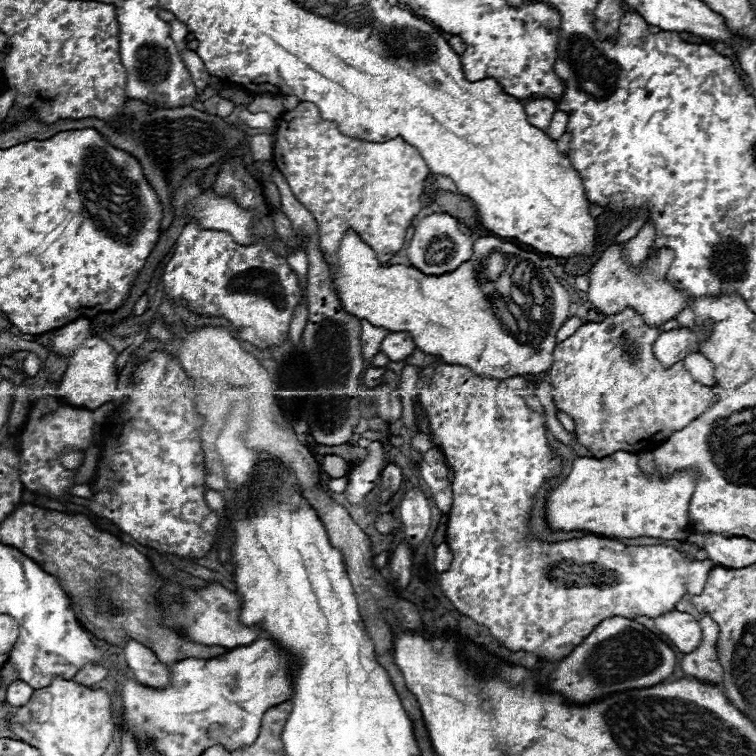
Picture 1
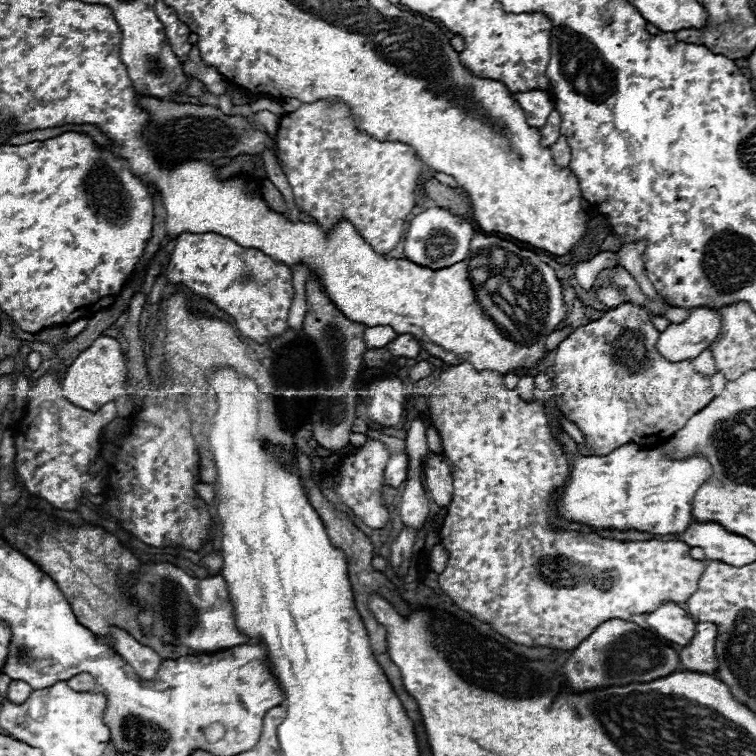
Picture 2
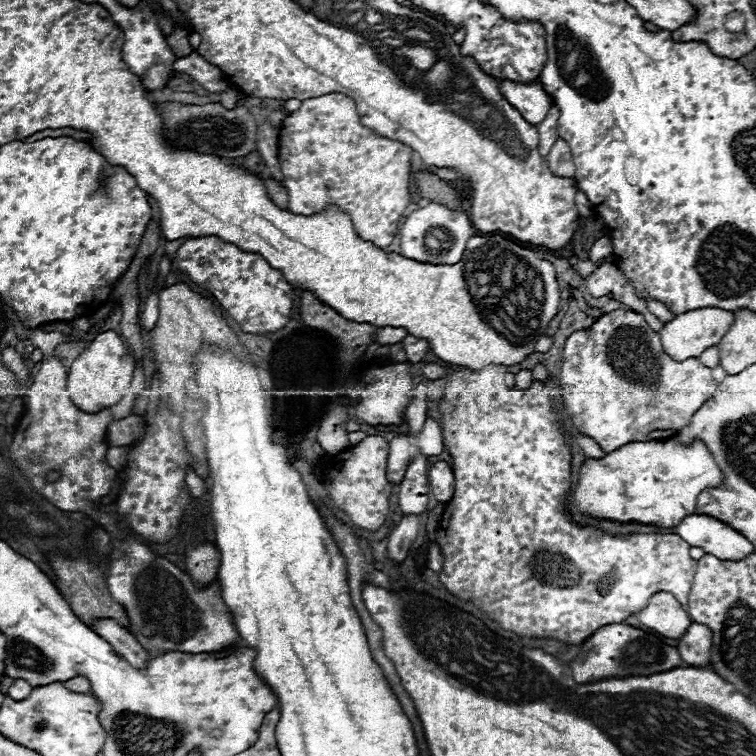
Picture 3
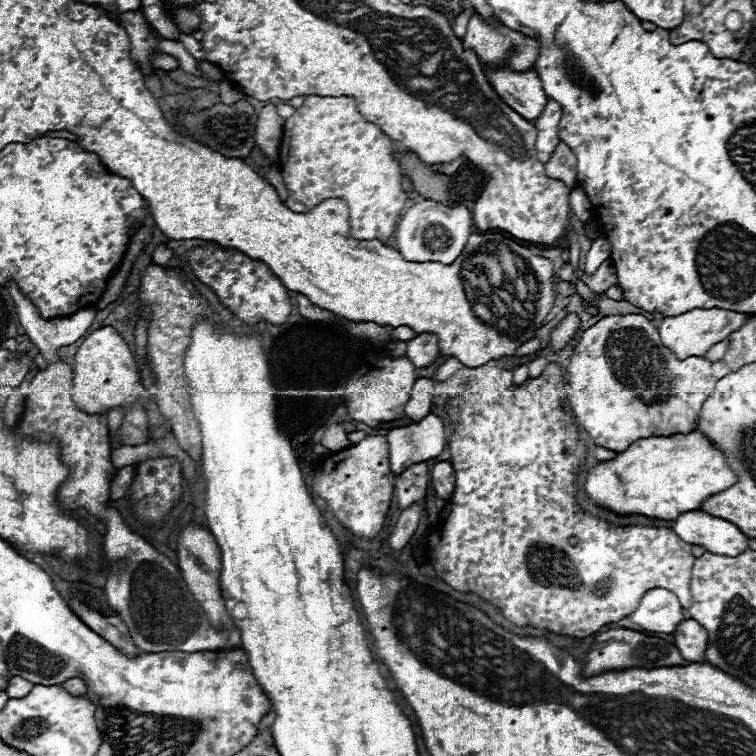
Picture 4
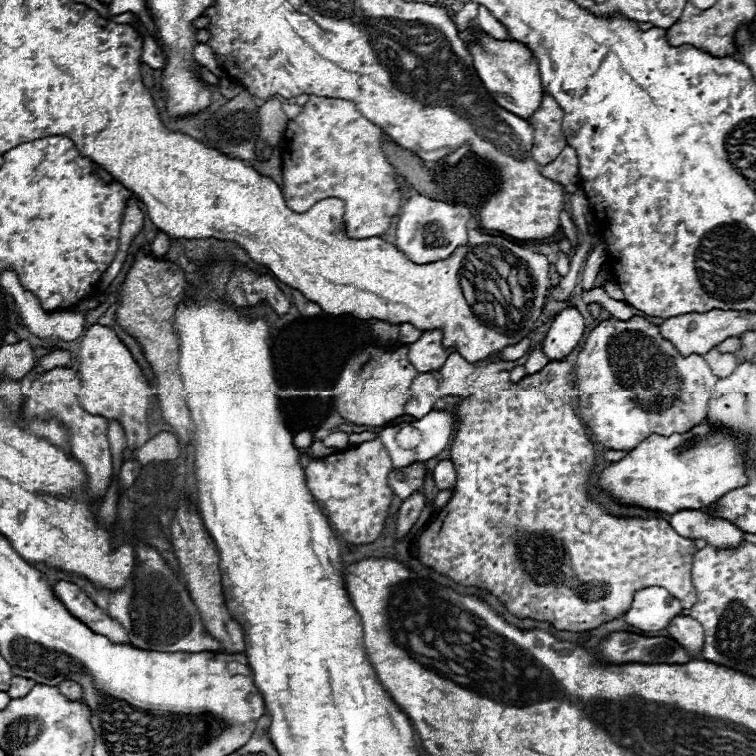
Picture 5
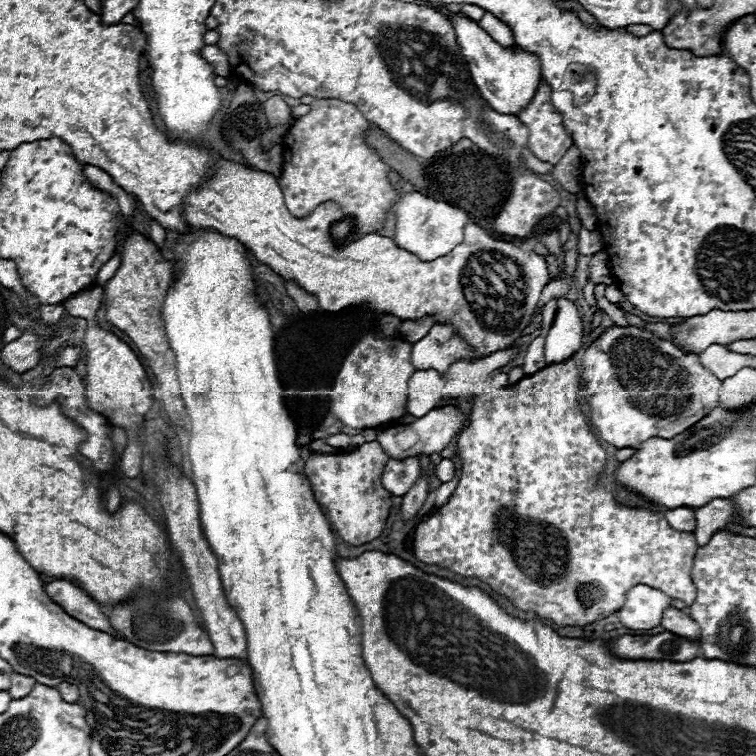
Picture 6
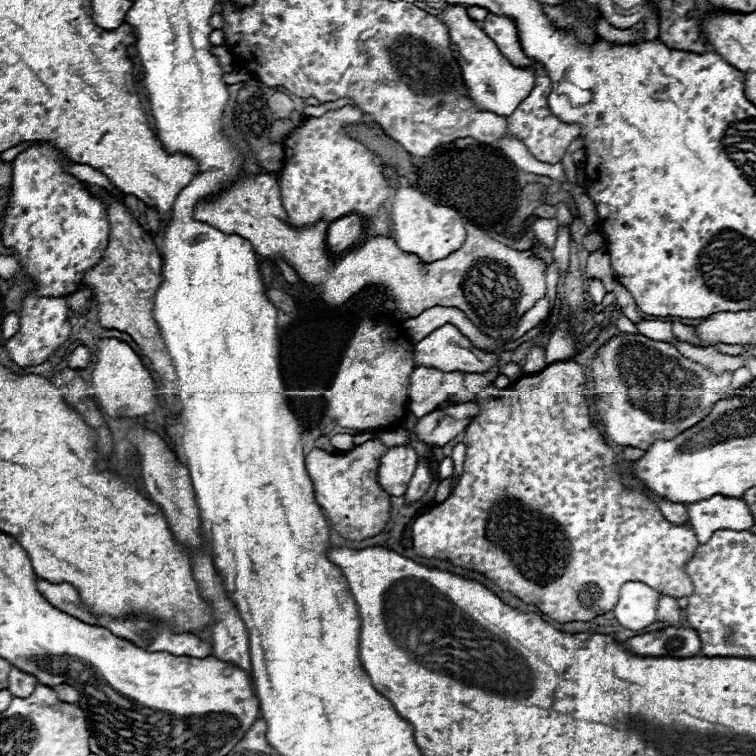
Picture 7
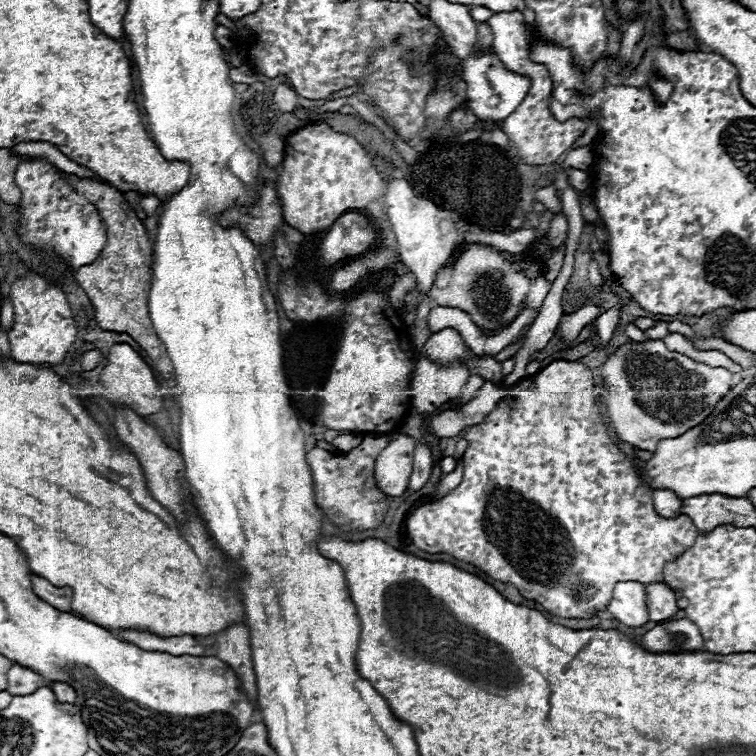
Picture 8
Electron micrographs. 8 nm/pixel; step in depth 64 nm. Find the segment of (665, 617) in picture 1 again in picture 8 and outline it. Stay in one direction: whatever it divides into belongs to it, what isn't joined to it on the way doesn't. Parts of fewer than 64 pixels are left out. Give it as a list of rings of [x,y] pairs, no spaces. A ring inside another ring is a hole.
[[[618,582],[612,590],[612,600],[606,606],[616,620],[626,626],[642,626],[648,622],[646,592],[640,582]]]

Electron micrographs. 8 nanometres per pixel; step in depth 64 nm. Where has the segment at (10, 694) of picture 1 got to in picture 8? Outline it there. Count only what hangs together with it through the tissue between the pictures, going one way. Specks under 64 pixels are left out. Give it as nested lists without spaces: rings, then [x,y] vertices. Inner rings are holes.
[[[12,664],[12,668],[8,670],[8,692],[12,696],[16,694],[32,694],[36,692],[38,688],[46,686],[48,682],[44,680],[44,676],[40,676],[38,672],[30,670],[30,668],[24,668],[20,664]]]

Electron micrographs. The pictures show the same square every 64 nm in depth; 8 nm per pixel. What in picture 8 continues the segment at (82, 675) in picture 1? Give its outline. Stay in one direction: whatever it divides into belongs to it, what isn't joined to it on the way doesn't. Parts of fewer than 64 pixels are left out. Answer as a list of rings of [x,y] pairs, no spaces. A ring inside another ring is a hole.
[[[54,682],[54,684],[50,684],[50,688],[54,690],[54,694],[56,694],[56,698],[60,702],[70,702],[70,704],[76,702],[76,690],[70,688],[70,684],[66,684],[66,682]]]

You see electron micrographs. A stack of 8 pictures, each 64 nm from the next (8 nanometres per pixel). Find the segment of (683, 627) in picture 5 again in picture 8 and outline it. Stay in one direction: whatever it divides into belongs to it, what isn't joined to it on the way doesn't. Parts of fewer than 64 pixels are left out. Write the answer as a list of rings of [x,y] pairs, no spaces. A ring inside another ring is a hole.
[[[644,584],[646,588],[646,608],[648,608],[648,618],[652,622],[662,622],[668,618],[674,618],[678,612],[676,600],[678,596],[666,586],[666,584]]]

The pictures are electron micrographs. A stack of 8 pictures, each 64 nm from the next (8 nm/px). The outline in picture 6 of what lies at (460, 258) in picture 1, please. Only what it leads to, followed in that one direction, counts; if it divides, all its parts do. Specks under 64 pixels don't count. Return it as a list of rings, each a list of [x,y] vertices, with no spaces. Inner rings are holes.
[[[420,192],[402,194],[394,206],[394,216],[396,216],[394,242],[402,250],[416,254],[424,262],[436,260],[452,252],[464,240],[464,226],[468,222],[468,214],[464,210],[454,208],[446,202],[436,202],[432,198],[426,198]]]

